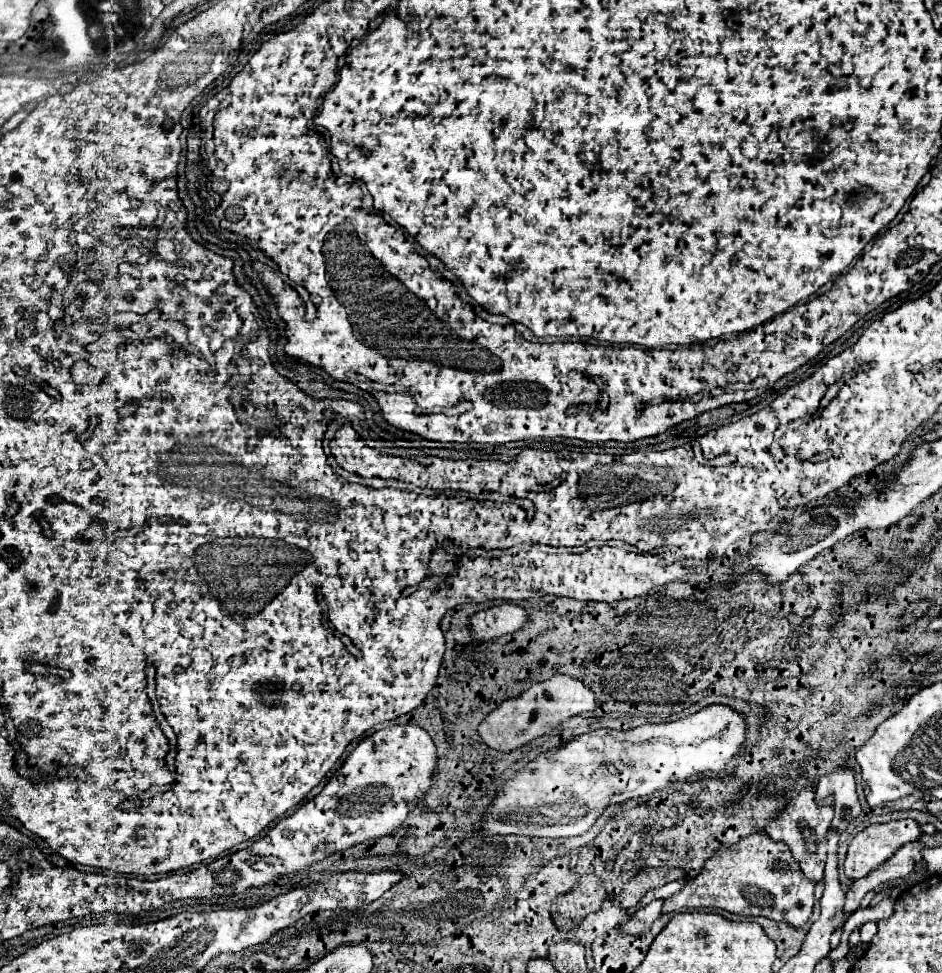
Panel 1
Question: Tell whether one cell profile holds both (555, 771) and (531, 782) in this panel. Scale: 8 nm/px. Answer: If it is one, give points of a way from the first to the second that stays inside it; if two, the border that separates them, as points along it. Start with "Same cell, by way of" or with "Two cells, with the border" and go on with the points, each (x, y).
Same cell, by way of (543, 777)

